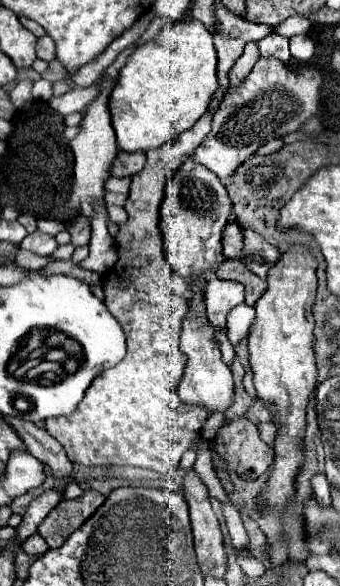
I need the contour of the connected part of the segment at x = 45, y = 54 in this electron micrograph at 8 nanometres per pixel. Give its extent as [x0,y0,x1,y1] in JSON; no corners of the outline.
[36,35,56,61]

